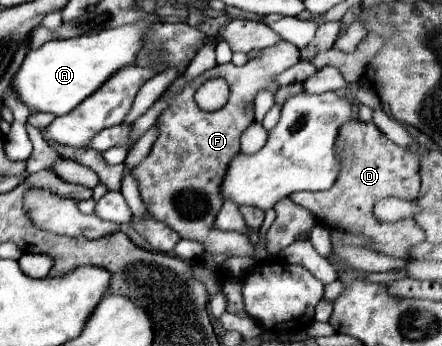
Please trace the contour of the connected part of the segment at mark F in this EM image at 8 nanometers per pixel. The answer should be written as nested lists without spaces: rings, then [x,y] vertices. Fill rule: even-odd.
[[[278,42],[262,52],[260,58],[248,60],[244,66],[222,64],[214,66],[190,84],[186,84],[168,102],[164,114],[158,116],[158,138],[142,164],[132,170],[140,184],[140,198],[148,212],[176,230],[182,238],[196,240],[208,254],[254,257],[254,245],[240,232],[224,232],[214,228],[214,220],[223,205],[220,187],[230,161],[240,151],[242,132],[254,122],[254,98],[260,90],[276,92],[276,76],[300,60],[300,50],[290,42]],[[226,76],[230,84],[230,100],[224,108],[204,112],[194,102],[194,92],[210,78]],[[188,192],[188,194],[182,194]]]

